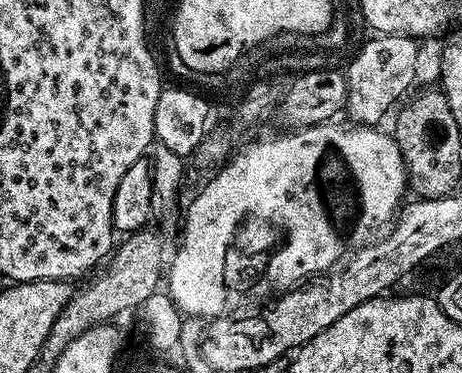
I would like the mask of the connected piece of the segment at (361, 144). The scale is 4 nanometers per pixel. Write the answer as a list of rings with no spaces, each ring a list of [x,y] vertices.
[[[350,123],[348,127],[337,128],[333,132],[333,138],[339,144],[339,158],[347,162],[347,166],[357,175],[357,183],[361,184],[365,217],[373,221],[374,225],[388,225],[402,203],[401,195],[404,194],[405,188],[407,192],[407,173],[401,148],[390,133],[388,136],[387,133],[380,132],[380,127],[355,123]]]

